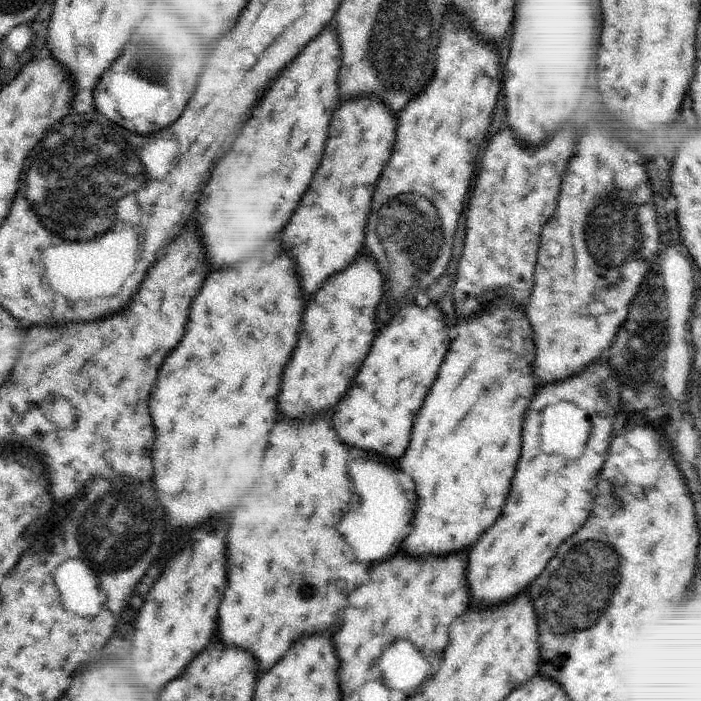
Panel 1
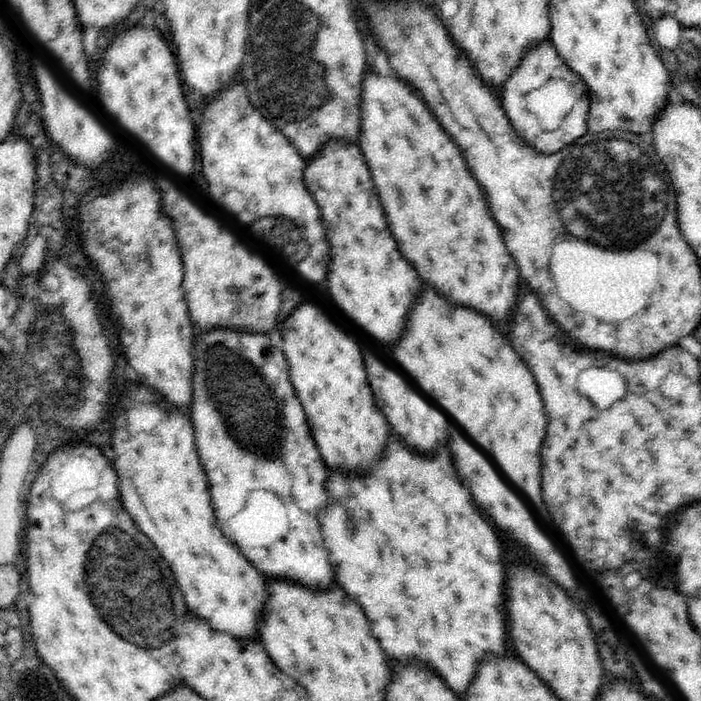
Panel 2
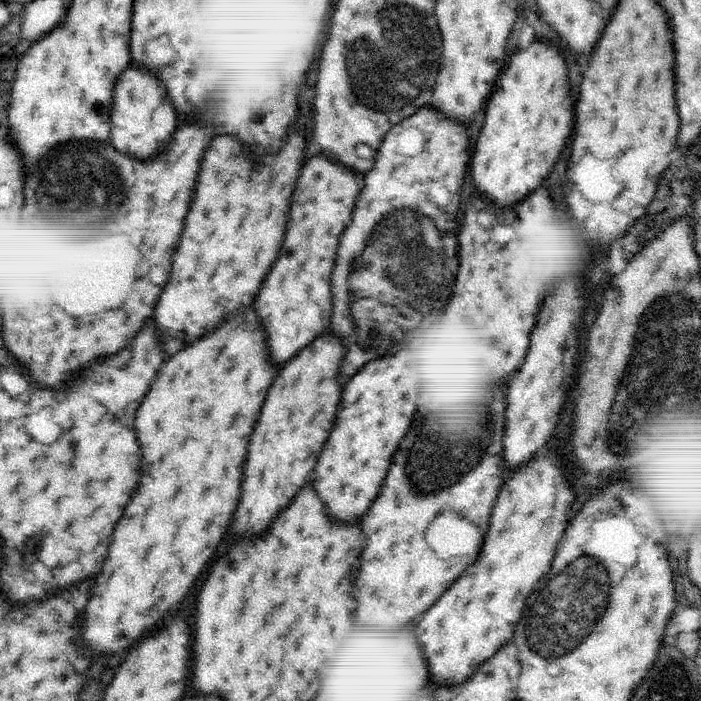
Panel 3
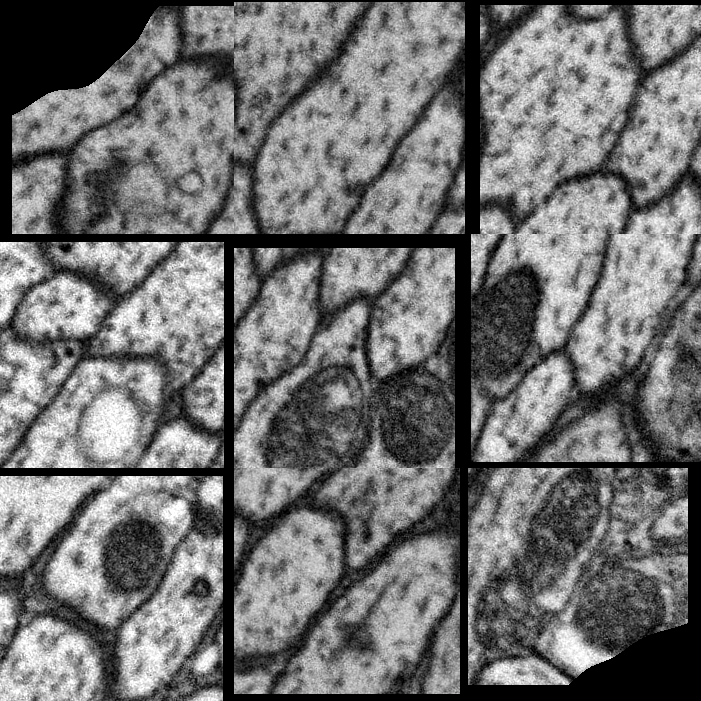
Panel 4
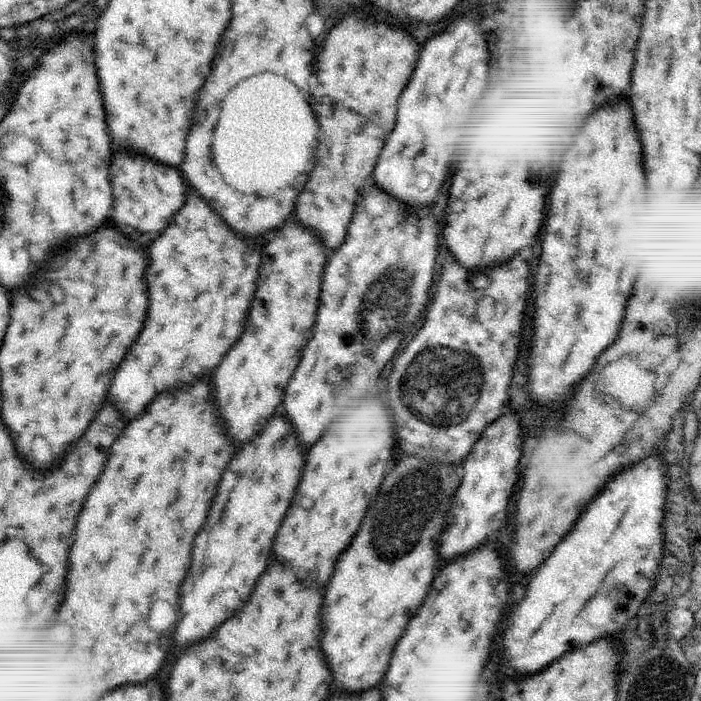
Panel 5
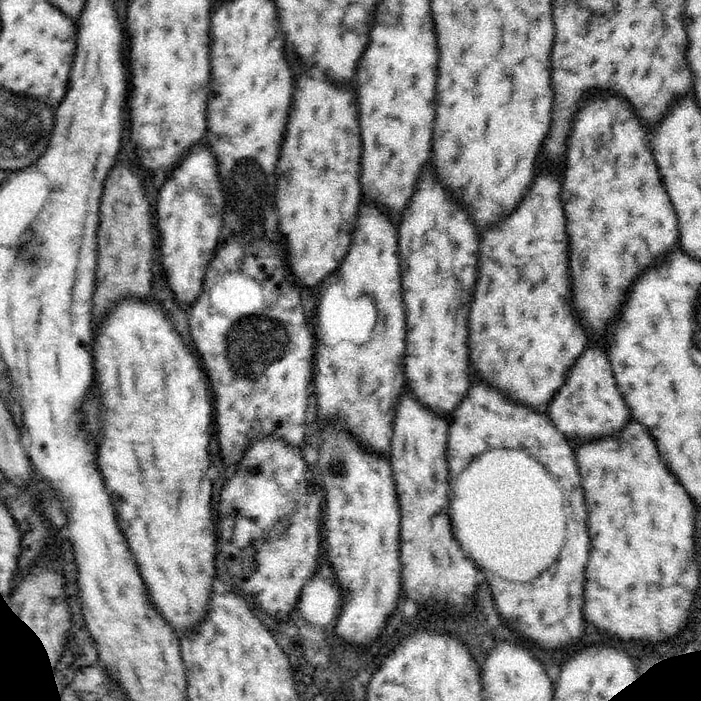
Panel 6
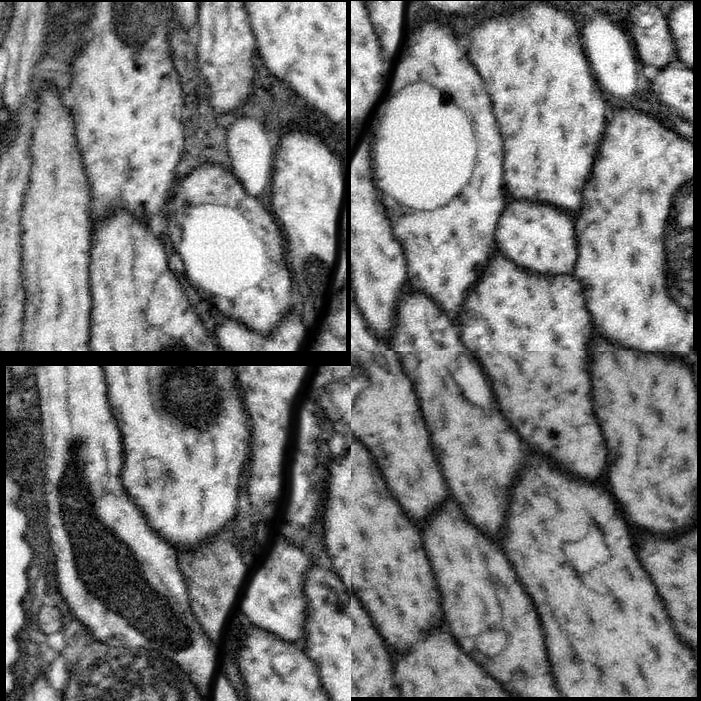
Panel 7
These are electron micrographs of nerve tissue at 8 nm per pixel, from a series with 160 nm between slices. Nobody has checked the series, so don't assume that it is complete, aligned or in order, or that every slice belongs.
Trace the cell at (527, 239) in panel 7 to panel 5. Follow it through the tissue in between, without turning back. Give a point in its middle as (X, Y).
(147, 196)

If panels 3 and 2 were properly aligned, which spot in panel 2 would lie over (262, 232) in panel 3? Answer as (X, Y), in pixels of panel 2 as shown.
(425, 245)

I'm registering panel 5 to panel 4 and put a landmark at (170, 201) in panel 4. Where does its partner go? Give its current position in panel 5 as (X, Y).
(112, 291)

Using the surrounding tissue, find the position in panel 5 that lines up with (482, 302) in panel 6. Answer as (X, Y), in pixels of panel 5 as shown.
(210, 349)

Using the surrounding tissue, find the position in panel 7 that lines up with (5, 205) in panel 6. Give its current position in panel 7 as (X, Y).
(96, 629)

